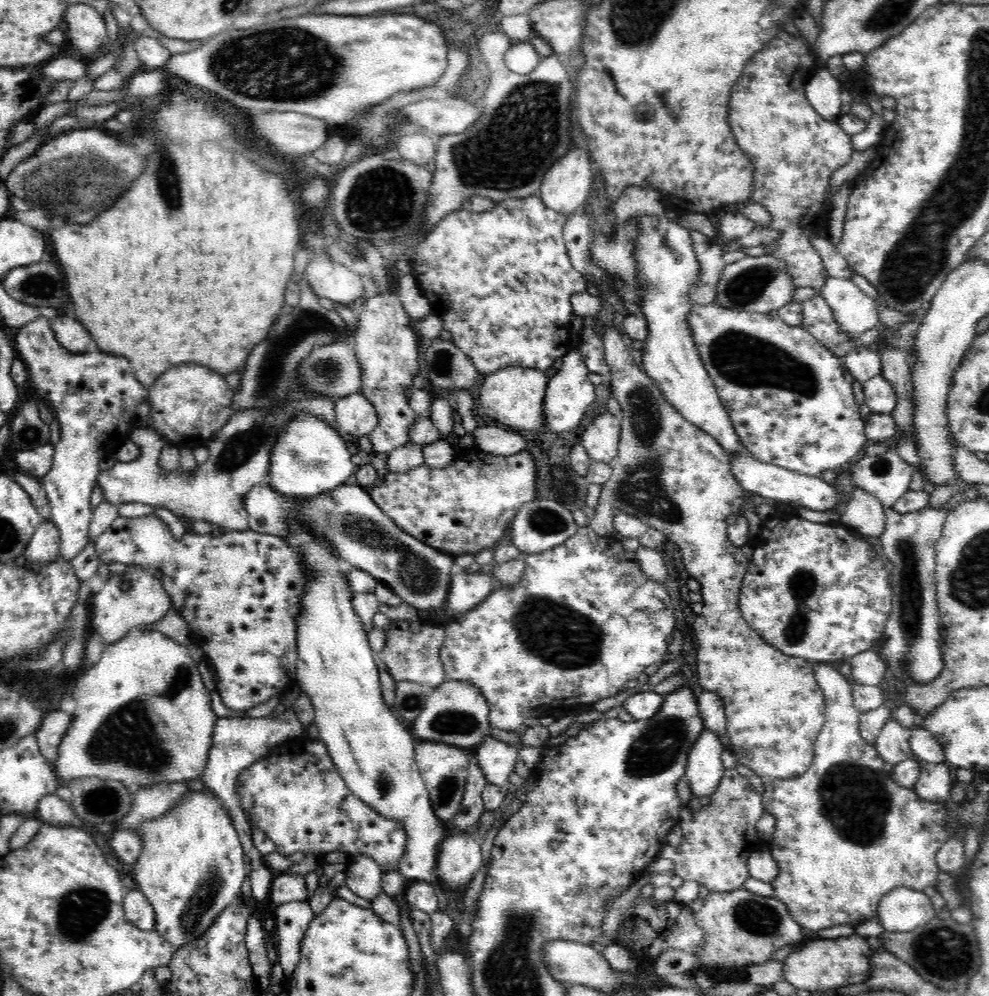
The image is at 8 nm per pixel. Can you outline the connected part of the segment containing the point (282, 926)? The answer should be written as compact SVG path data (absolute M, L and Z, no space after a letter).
M296 900L277 905L274 913L276 936L278 936L279 963L287 979L291 977L301 959L302 938L315 917L308 900Z

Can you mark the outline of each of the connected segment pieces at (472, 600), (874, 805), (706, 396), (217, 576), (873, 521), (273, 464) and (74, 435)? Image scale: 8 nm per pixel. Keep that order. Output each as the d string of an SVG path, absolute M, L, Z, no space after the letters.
M457 571L451 577L446 606L456 615L466 613L490 595L496 586L491 574Z
M828 663L816 664L814 675L825 700L825 724L822 731L818 733L814 746L814 758L810 768L799 777L789 779L765 779L765 792L762 794L762 807L776 817L776 830L768 849L774 860L778 862L778 878L772 880L774 887L774 897L781 900L789 910L791 917L796 920L802 928L808 930L822 930L838 924L848 924L855 926L865 920L876 919L880 900L885 894L898 887L906 887L922 892L928 886L935 886L940 874L937 865L937 852L942 848L944 842L948 840L949 834L944 829L942 819L945 817L943 803L920 799L913 789L900 787L889 773L883 770L884 759L880 757L876 747L868 744L860 734L861 712L853 705L853 686L848 682L849 677L843 676L837 668L833 668Z
M640 214L637 217L640 225L640 234L636 239L635 261L637 262L638 280L644 292L642 314L647 320L649 334L644 347L639 353L647 375L658 385L663 397L686 419L704 432L713 436L722 449L728 454L744 451L740 437L737 435L728 412L720 400L714 381L708 375L708 370L702 364L692 329L688 325L688 318L693 310L690 299L690 288L698 282L700 276L700 263L696 257L693 239L690 230L681 226L677 220L672 221L667 217Z
M147 515L139 518L126 518L118 516L114 520L114 524L102 534L98 536L95 542L95 552L104 564L112 564L118 562L125 565L144 566L149 570L160 569L162 572L161 583L164 589L168 591L168 597L172 601L172 608L181 613L184 620L188 623L188 628L192 636L192 641L200 646L205 652L205 660L216 669L218 675L217 687L215 691L220 695L224 706L236 711L248 711L260 704L266 704L274 695L281 695L287 692L288 688L296 683L297 678L297 616L301 611L301 598L305 589L305 576L303 573L303 554L299 548L295 548L284 538L277 537L271 534L262 534L255 530L240 530L240 531L227 531L220 537L214 537L211 533L197 534L195 532L186 532L186 534L179 540L174 539L170 532L170 528L160 517L154 515Z
M854 488L852 498L840 518L839 523L868 539L878 540L886 528L883 504L861 488Z
M298 411L278 434L270 453L269 485L284 496L312 498L316 494L334 492L338 486L353 481L357 459L348 452L347 442L336 427L324 423L310 411Z
M36 318L20 327L14 338L14 347L20 359L26 363L30 387L34 389L36 396L49 400L56 413L53 465L48 474L43 476L41 483L50 503L51 520L60 531L60 556L71 561L78 552L86 548L89 541L92 516L90 494L97 476L104 464L114 455L116 448L129 439L130 432L137 426L136 408L147 398L147 389L136 378L132 363L122 355L104 353L96 344L92 344L90 349L83 353L71 353L64 348L56 338L50 318Z

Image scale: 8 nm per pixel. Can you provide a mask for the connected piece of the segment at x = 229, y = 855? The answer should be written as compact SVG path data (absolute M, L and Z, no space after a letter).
M191 792L178 800L178 804L160 818L144 820L136 829L142 837L142 852L132 866L132 878L138 889L155 910L155 932L171 944L176 952L190 942L196 942L216 922L218 914L235 899L241 897L242 882L249 874L249 864L235 829L233 820L214 792Z

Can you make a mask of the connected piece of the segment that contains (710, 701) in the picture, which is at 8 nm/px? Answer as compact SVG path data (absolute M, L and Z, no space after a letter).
M703 691L697 697L697 701L699 712L702 714L705 723L705 729L716 732L722 739L722 743L726 745L726 748L729 748L731 741L727 735L725 707L720 696L714 692Z

